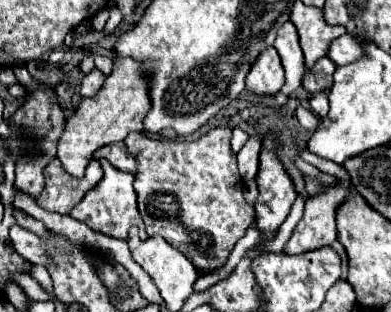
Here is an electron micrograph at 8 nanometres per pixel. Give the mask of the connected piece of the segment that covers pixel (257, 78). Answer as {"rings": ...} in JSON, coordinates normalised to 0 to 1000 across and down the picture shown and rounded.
{"rings":[[[703,147],[678,154],[657,192],[647,199],[647,218],[637,224],[627,263],[632,288],[662,301],[662,308],[698,308],[724,276],[724,212],[719,186],[703,160]]]}

